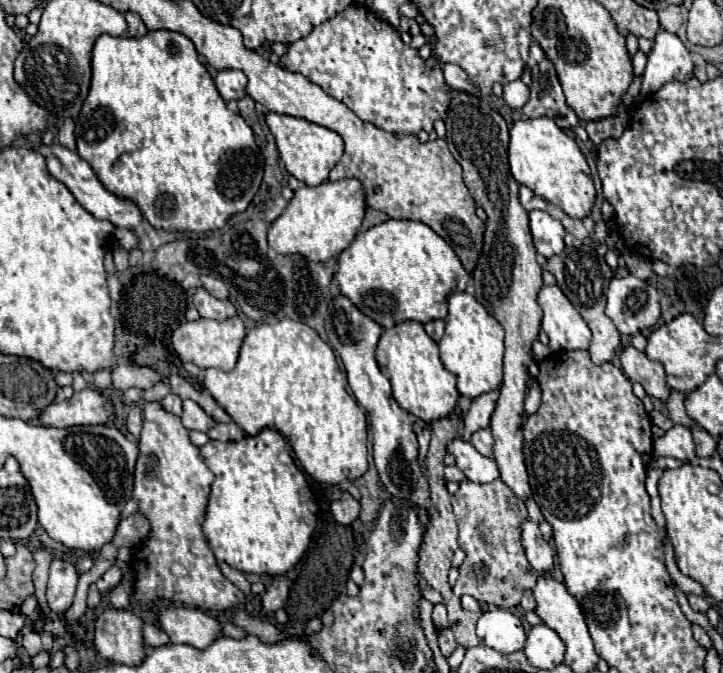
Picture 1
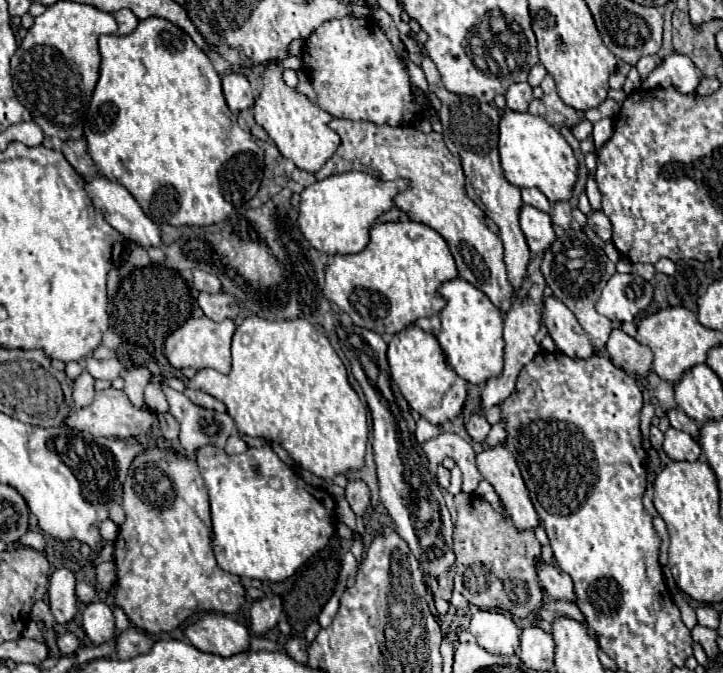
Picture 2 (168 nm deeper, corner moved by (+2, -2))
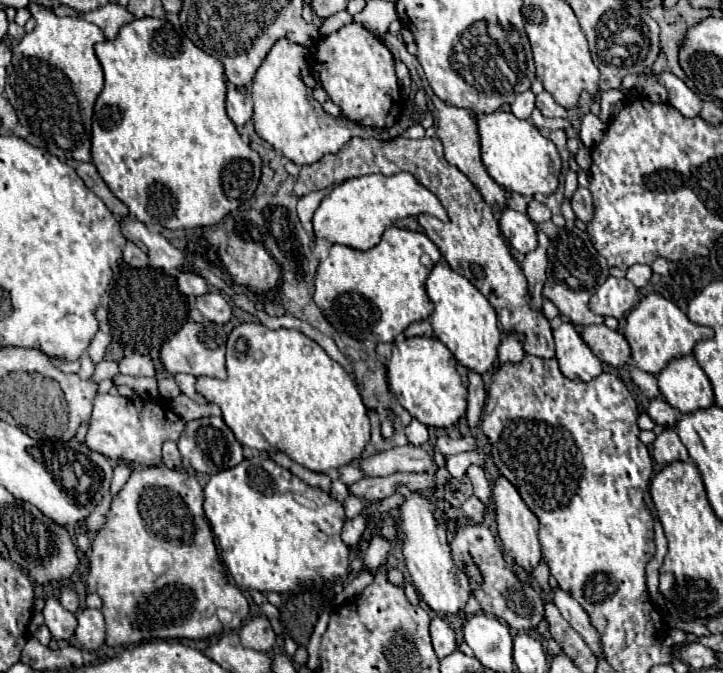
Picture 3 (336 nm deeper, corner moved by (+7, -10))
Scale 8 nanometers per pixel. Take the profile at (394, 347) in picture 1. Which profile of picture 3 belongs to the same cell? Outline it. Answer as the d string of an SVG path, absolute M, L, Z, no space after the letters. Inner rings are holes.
M398 334L386 364L388 386L396 400L422 424L432 428L454 426L466 414L468 370L462 368L438 338L406 338Z

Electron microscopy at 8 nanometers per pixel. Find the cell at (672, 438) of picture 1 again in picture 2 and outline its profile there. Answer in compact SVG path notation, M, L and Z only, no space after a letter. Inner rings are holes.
M669 428L669 430L665 432L663 452L665 452L671 460L687 460L687 462L693 462L693 460L699 458L701 448L699 448L699 442L697 442L693 436L689 436L687 432Z

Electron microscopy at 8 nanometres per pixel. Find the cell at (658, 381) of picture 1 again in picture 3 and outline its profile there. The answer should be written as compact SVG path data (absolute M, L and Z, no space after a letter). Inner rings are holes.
M604 324L582 328L582 340L608 366L622 368L632 360L626 338L620 332L606 328Z

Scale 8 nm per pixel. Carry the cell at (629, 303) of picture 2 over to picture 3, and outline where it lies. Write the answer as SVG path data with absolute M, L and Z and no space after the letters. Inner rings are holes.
M608 278L590 298L590 310L600 316L624 318L636 304L638 290L626 278Z

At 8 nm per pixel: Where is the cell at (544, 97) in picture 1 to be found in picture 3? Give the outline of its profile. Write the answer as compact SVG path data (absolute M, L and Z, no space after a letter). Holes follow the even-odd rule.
M546 90L536 96L536 108L546 118L568 118L568 112L560 104L556 104L556 100L552 98L552 94L546 92Z

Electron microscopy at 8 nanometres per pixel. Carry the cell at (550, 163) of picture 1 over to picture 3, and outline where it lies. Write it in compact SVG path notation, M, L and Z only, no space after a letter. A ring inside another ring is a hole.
M512 112L484 114L478 116L476 122L482 144L482 162L496 184L508 192L518 192L524 196L550 196L558 188L558 176L562 168L558 150L554 142L544 138L534 124L516 118Z

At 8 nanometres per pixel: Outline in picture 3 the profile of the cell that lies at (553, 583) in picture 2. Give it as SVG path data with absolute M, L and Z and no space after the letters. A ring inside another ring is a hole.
M562 588L552 590L552 600L556 604L556 608L560 610L562 618L584 638L584 642L590 646L590 650L600 656L600 636L598 632L592 628L588 614L582 610L582 606Z

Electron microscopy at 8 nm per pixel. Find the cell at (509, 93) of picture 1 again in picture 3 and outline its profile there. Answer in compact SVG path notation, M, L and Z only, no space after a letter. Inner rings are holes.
M530 90L518 94L516 100L510 104L510 108L512 108L512 114L514 114L516 118L522 118L522 120L530 118L530 114L532 114L532 110L534 110L534 94L532 94Z

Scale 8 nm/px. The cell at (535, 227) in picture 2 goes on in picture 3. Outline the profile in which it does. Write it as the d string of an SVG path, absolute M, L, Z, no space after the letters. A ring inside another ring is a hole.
M506 208L500 214L500 232L510 240L510 244L520 252L528 254L538 246L538 234L534 222L512 208Z

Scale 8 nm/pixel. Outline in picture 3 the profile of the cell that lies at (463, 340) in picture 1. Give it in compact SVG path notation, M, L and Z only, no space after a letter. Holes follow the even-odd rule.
M438 262L426 280L426 292L434 302L432 328L436 338L452 352L456 362L470 372L486 374L494 368L500 346L500 330L496 312L490 302L460 274L450 270L446 262Z

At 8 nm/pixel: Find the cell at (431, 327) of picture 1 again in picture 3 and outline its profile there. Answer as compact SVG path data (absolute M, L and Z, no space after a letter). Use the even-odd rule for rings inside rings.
M420 320L420 322L410 324L404 330L404 336L434 336L434 330L432 330L430 320Z

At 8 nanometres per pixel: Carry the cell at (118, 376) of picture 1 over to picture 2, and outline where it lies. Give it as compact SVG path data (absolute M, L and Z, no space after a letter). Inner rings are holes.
M185 390L184 394L197 406L203 406L203 408L211 408L211 410L217 410L217 412L225 412L225 404L217 398L213 398L211 394L207 392L201 392L201 390Z

